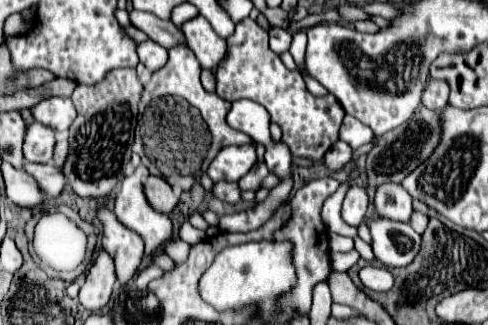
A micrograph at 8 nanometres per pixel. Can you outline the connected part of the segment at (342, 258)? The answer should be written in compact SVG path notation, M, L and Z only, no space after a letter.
M348 251L348 253L330 253L330 265L336 271L348 271L356 261L360 259L360 255L356 251Z

